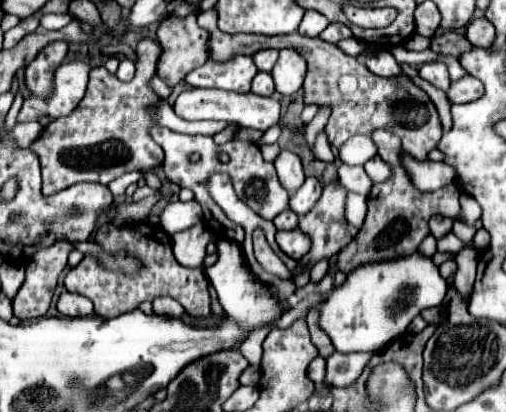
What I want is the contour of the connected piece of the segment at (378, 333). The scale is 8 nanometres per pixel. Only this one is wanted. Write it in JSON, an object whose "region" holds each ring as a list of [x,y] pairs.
{"region":[[[419,251],[397,257],[397,259],[387,259],[387,261],[377,261],[377,263],[365,263],[359,265],[359,269],[353,269],[353,273],[347,275],[347,279],[341,285],[335,285],[327,299],[319,307],[319,329],[323,329],[331,341],[333,347],[341,353],[353,353],[353,351],[377,351],[383,345],[389,345],[395,337],[403,335],[407,325],[427,307],[439,307],[449,291],[449,281],[441,277],[439,267],[433,263],[433,257],[427,257]]]}

